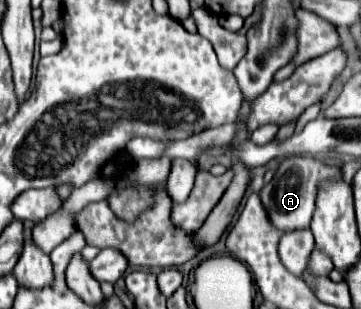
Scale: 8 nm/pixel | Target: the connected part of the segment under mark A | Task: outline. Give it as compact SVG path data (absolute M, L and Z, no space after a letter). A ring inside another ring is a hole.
M304 156L284 158L284 162L280 164L274 178L260 190L260 200L262 200L262 206L268 214L270 224L280 232L310 228L312 214L314 214L316 180L320 180L320 176L328 176L328 172L340 172L340 168L324 166L316 158L304 158Z

